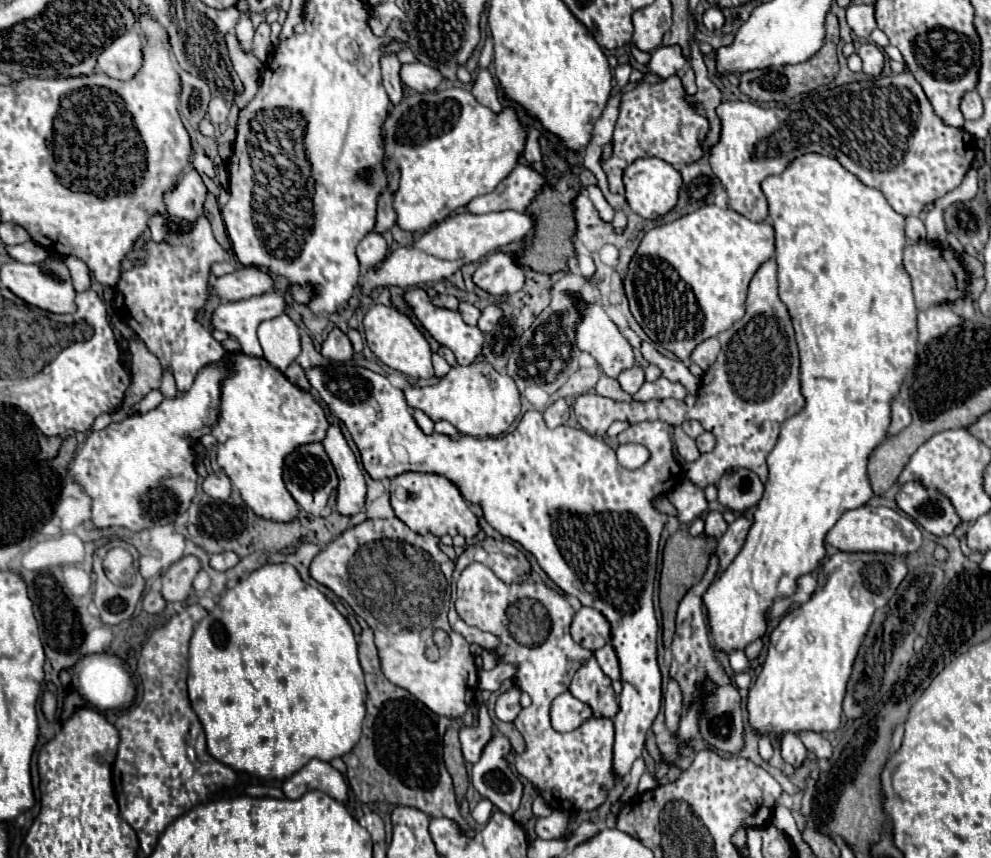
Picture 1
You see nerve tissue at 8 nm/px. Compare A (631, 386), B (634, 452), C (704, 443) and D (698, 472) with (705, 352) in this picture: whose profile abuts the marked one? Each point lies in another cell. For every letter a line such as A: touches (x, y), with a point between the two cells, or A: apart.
A: apart
B: apart
C: apart
D: touches (717, 354)

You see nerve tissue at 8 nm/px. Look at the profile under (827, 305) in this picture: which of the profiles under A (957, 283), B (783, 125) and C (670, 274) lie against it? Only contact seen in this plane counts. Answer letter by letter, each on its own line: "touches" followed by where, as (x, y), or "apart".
A: touches (909, 277)
B: touches (842, 166)
C: touches (774, 236)

